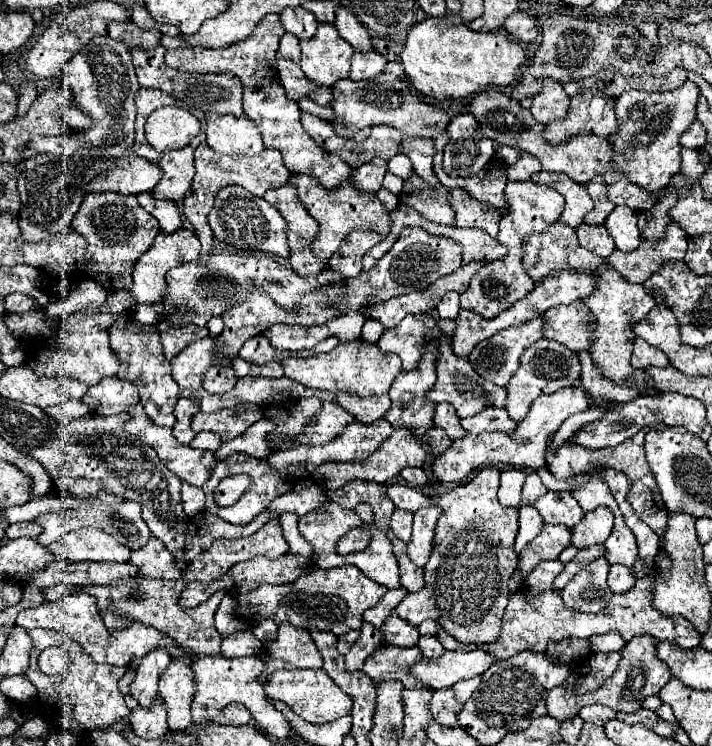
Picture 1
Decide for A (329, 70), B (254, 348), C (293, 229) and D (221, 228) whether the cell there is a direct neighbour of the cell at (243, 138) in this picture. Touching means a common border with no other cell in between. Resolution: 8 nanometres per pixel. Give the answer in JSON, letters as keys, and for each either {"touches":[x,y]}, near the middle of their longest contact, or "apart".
{"A":"apart","B":"apart","C":"apart","D":"apart"}

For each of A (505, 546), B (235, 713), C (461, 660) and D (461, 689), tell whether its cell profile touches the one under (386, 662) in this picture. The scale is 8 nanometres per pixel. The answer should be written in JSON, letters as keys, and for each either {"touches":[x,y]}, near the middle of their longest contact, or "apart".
{"A":{"touches":[399,646]},"B":"apart","C":{"touches":[415,676]},"D":"apart"}

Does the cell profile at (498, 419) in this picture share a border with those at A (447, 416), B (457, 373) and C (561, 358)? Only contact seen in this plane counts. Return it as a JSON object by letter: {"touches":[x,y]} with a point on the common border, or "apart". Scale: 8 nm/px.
{"A":{"touches":[462,426]},"B":{"touches":[483,409]},"C":{"touches":[509,416]}}

